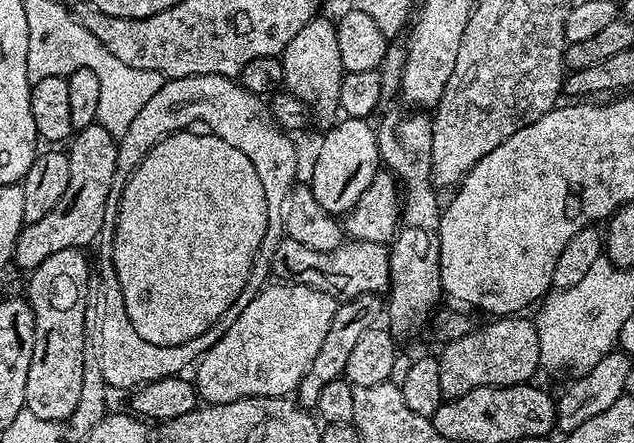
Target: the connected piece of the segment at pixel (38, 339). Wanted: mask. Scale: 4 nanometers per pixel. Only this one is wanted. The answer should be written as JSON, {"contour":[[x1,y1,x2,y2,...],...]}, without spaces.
{"contour":[[64,250,55,252,55,256,47,256,39,268,35,268,29,275,29,291,27,297,31,308,35,312,35,348,31,352,31,368,27,372,27,396,25,409,35,412,43,420,55,420,64,423,75,412,75,404,79,404,79,392,83,392,83,348,84,348,84,316,89,305,89,262,84,258,81,250]]}

